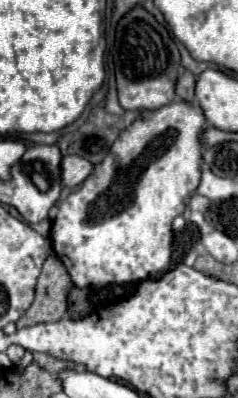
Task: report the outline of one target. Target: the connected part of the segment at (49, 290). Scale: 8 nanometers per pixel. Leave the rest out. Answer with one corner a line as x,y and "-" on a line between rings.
50,254
44,262
44,268
36,286
36,300
30,310
16,322
16,328
26,328
42,320
60,320
66,312
66,296
72,288
70,276
60,264
56,254

